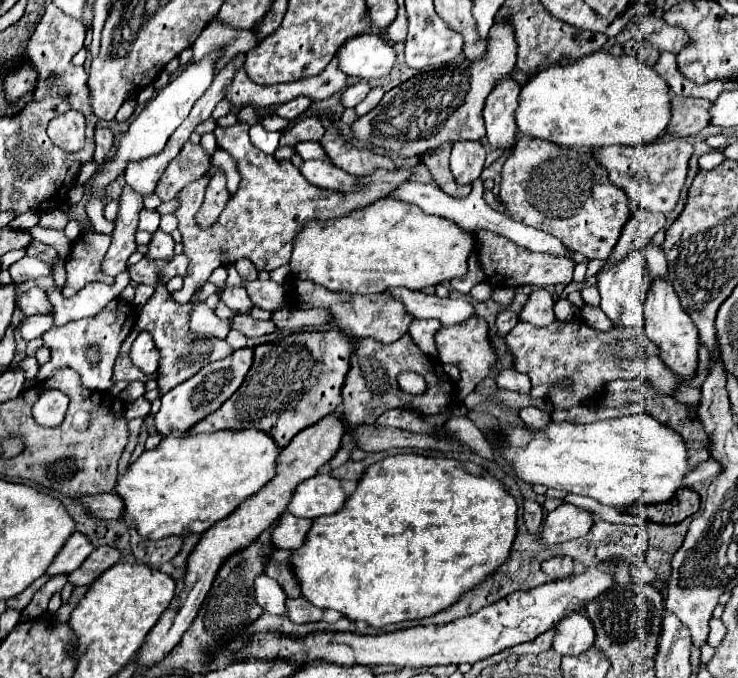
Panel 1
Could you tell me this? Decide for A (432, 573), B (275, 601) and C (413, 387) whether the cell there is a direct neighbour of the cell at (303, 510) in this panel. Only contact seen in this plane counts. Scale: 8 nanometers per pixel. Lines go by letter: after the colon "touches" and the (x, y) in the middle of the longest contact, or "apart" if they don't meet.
A: touches (334, 512)
B: apart
C: apart

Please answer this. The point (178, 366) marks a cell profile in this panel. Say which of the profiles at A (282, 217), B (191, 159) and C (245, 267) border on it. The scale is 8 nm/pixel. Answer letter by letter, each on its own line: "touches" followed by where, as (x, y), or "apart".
A: touches (179, 302)
B: apart
C: apart

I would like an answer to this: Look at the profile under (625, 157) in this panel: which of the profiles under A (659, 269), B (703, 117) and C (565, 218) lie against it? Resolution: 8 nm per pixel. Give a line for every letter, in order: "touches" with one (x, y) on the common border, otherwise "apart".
A: apart
B: touches (674, 136)
C: touches (609, 180)

